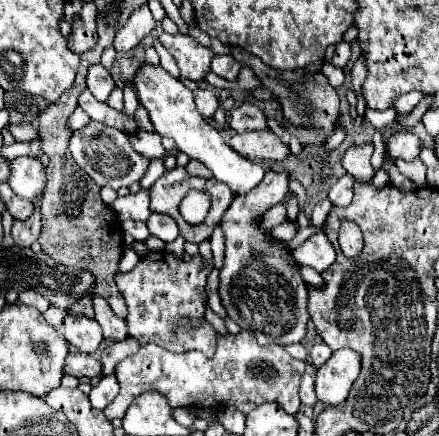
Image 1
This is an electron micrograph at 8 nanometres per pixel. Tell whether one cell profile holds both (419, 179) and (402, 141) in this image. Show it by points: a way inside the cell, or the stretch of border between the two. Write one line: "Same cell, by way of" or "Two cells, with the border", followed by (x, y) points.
Two cells, with the border (394, 161), (398, 159), (411, 161), (419, 157)

